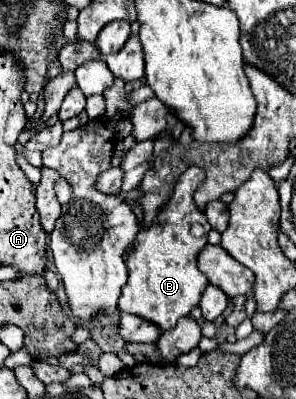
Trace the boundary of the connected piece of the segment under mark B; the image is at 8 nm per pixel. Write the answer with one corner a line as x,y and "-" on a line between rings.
189,167
179,177
169,203
157,213
151,227
137,233
135,245
127,255
129,281
119,297
119,309
155,323
161,331
173,329
181,317
189,317
209,285
209,279
197,269
197,255
207,245
211,225
193,201
193,193
203,179
203,169

